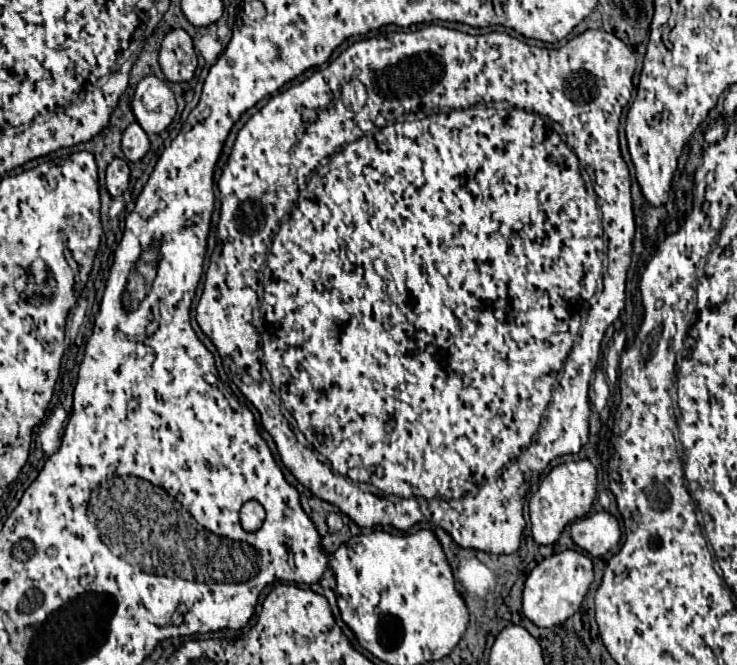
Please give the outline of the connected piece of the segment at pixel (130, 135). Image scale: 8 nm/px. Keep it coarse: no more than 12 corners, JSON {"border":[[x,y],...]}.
{"border":[[132,122],[122,134],[122,152],[138,162],[150,148],[146,132]]}

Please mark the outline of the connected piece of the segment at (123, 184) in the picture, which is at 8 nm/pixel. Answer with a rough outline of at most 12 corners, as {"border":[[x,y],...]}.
{"border":[[120,158],[106,168],[106,188],[116,198],[128,190],[130,170]]}

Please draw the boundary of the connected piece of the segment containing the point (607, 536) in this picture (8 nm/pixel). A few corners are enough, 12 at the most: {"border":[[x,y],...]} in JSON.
{"border":[[608,512],[572,524],[572,540],[590,556],[620,542],[620,524]]}

